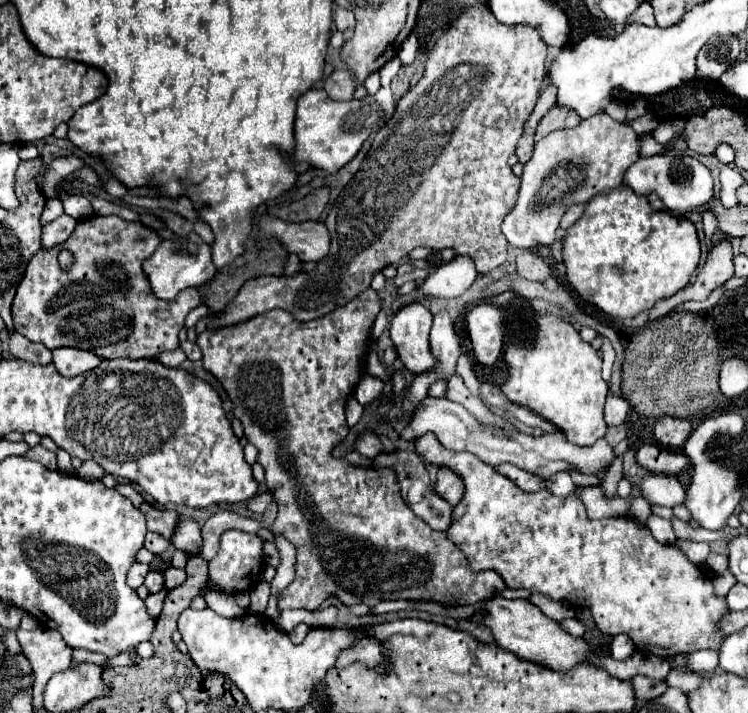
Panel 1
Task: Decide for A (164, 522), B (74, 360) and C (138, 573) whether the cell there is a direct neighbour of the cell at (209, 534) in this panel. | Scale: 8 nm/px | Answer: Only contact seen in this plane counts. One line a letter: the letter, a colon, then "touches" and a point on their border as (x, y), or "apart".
A: apart
B: apart
C: apart

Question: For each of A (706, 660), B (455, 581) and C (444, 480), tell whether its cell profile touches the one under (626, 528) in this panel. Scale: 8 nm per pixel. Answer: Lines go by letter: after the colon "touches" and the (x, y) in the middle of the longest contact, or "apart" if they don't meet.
A: touches (704, 649)
B: touches (470, 563)
C: touches (462, 480)

